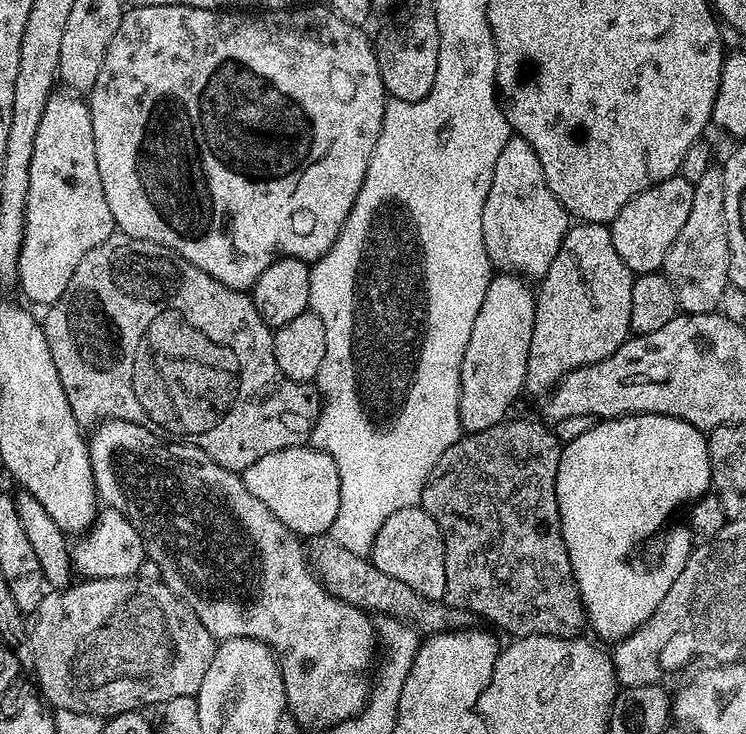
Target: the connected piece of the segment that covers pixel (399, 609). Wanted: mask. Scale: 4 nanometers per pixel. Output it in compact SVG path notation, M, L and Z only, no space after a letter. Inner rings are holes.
M330 534L307 537L306 555L312 571L316 573L324 589L331 596L345 600L363 612L375 614L380 618L389 616L400 620L425 637L436 636L439 632L459 632L461 628L473 627L474 617L471 612L458 610L443 600L422 598L418 590L410 590L406 582L398 582L398 578L382 574L382 570L373 566L371 559L346 550L346 546L339 544Z

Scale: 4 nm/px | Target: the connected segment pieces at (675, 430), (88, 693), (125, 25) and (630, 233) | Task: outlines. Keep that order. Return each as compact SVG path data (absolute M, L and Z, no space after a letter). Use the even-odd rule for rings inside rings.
M642 414L641 416L617 416L614 420L600 420L593 428L586 430L586 434L574 438L574 442L561 447L558 478L556 479L556 497L558 498L558 510L562 522L562 538L566 542L566 554L570 554L570 566L574 570L574 578L578 582L578 590L584 603L584 615L587 623L602 639L612 640L611 642L624 640L634 630L638 630L638 626L642 626L642 622L646 622L646 618L650 618L650 614L654 614L654 610L658 610L658 602L662 602L662 598L666 598L670 586L674 586L674 578L678 578L678 574L682 574L682 566L686 566L688 556L692 552L694 545L690 530L687 526L680 526L669 534L668 541L664 544L664 553L661 554L660 561L653 568L635 568L628 559L631 558L632 551L643 540L650 539L667 522L668 515L671 512L678 511L680 507L683 509L685 506L691 505L711 488L712 463L708 457L707 435L701 429L690 426L690 422L682 422L673 416Z
M84 578L79 581L81 584L45 591L42 602L27 617L26 648L32 651L39 695L53 709L111 718L120 712L147 709L147 704L162 706L170 698L196 695L202 678L206 678L206 670L210 670L210 662L214 662L218 641L202 626L198 614L165 584L155 579L140 579Z
M316 4L313 8L293 6L287 10L264 10L261 16L251 16L248 10L213 10L211 8L195 8L194 6L135 6L129 7L118 26L118 34L110 38L110 46L106 46L106 58L102 58L102 70L98 70L98 82L94 82L91 92L87 93L86 103L90 110L90 122L94 126L94 158L98 158L98 178L102 178L102 190L106 190L106 202L110 205L110 214L114 214L114 222L119 231L130 238L142 238L146 242L154 242L174 250L186 262L198 266L198 270L206 270L210 278L218 278L222 286L230 286L239 292L248 292L262 278L262 270L270 266L281 256L293 256L299 260L315 262L320 260L334 246L350 210L354 206L354 198L358 198L358 190L362 190L362 182L366 178L366 166L370 166L370 154L374 154L374 142L378 142L378 134L382 130L382 118L386 107L386 93L382 74L378 70L378 58L370 36L358 24L346 22L346 18L338 15L331 6L324 8Z
M679 174L630 198L630 202L626 202L622 210L618 210L610 225L618 258L622 258L622 262L626 262L626 266L634 274L660 272L670 246L674 246L674 238L678 238L682 226L686 226L686 217L690 215L690 206L693 203L694 183Z

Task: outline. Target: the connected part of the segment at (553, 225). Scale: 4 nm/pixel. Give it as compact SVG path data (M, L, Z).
M512 135L498 154L494 178L482 206L482 238L493 269L521 278L542 278L558 254L570 227L567 210L554 198L542 174L542 162L526 138Z

